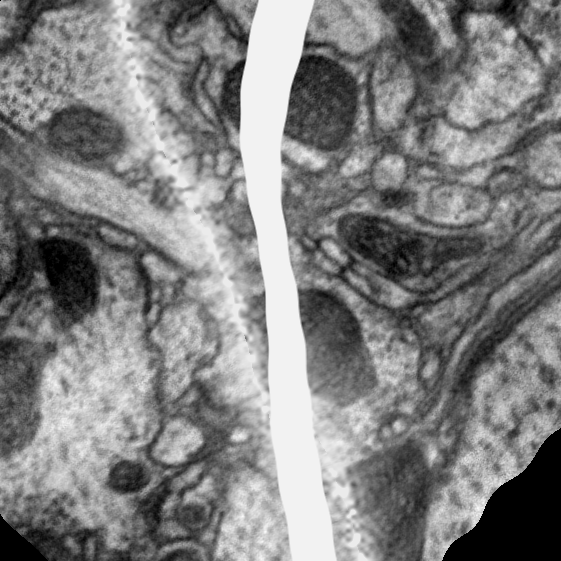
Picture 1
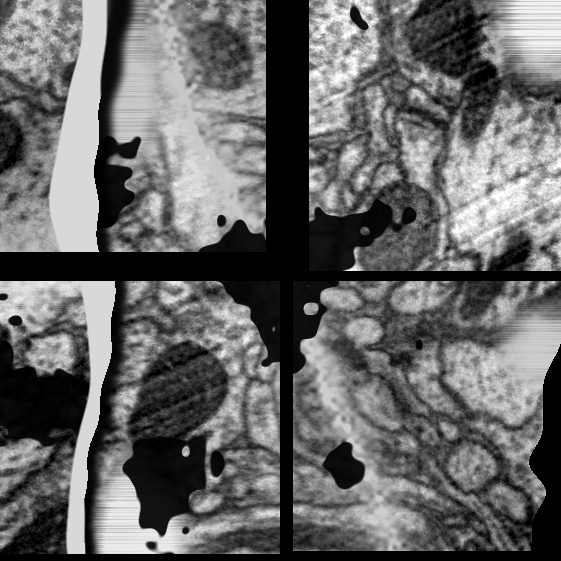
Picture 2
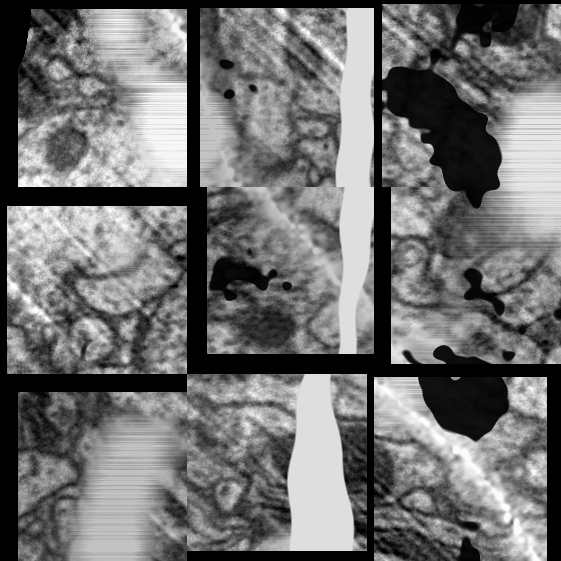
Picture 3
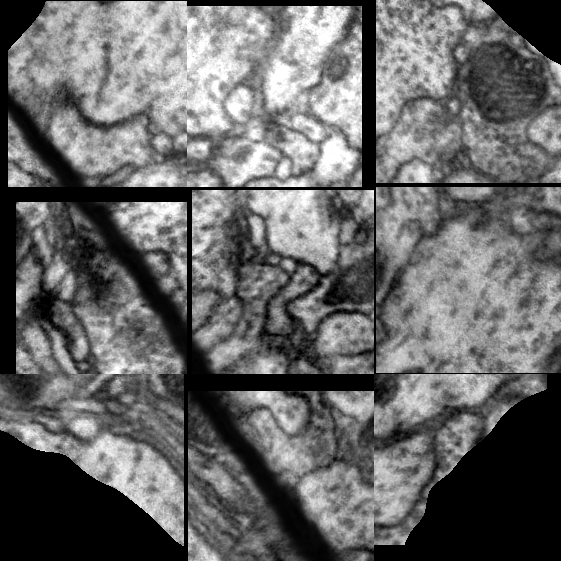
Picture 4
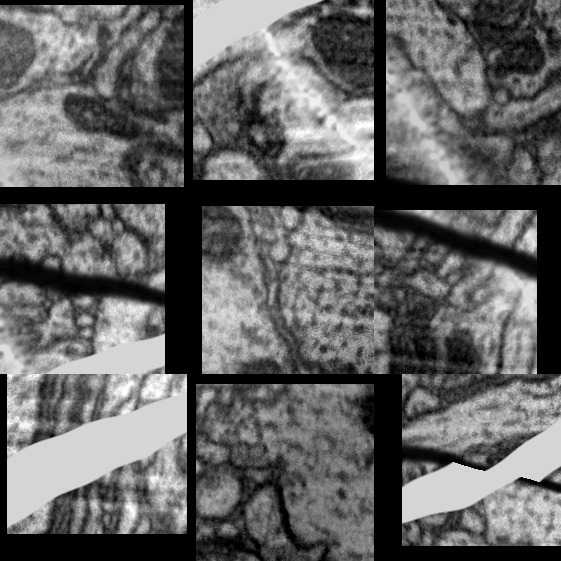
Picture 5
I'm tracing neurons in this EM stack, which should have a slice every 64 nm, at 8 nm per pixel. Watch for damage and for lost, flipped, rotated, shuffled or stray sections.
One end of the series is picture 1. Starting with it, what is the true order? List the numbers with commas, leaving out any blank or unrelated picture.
1, 2, 5, 3, 4

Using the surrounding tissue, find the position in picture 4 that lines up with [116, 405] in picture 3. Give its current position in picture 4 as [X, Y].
[81, 228]

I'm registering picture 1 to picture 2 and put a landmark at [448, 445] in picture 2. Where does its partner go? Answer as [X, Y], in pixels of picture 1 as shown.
[528, 170]

